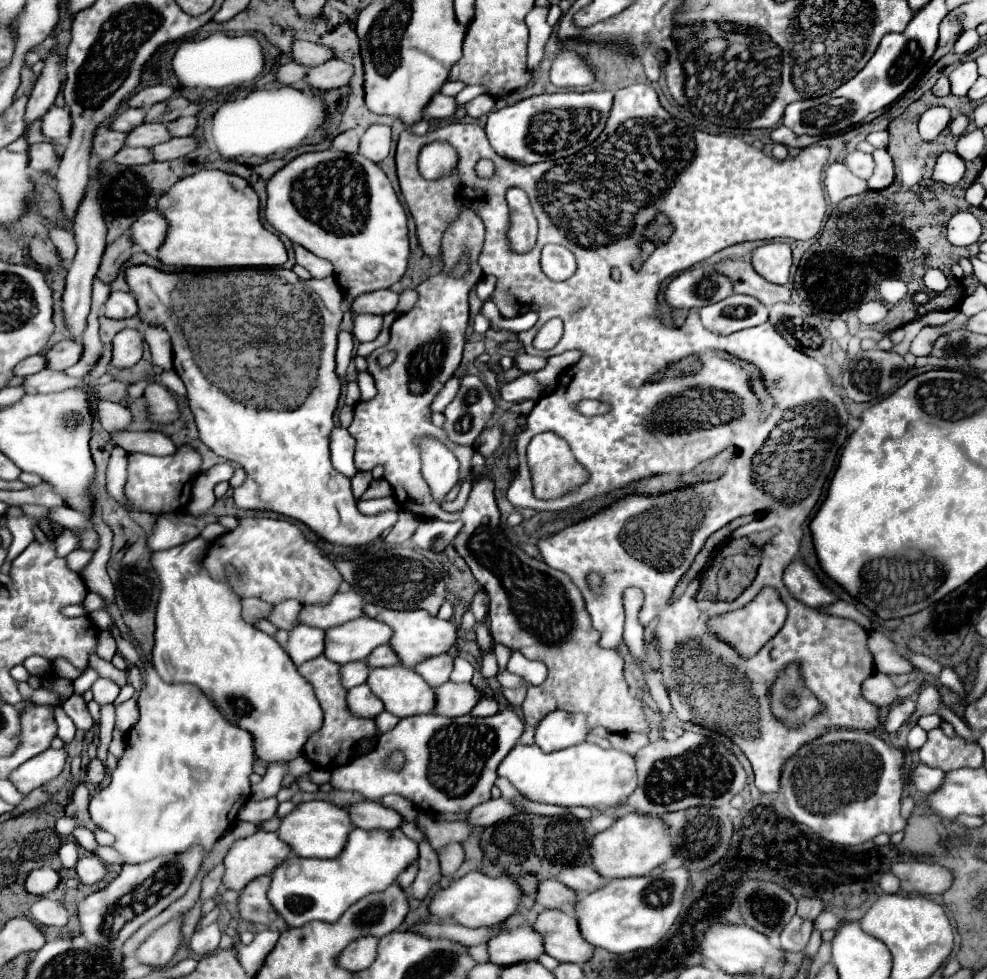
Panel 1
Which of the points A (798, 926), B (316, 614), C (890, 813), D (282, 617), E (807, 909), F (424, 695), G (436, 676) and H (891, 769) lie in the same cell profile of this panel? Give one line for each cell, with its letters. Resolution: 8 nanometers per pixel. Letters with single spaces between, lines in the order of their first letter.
A
B
C H
D
E
F
G

